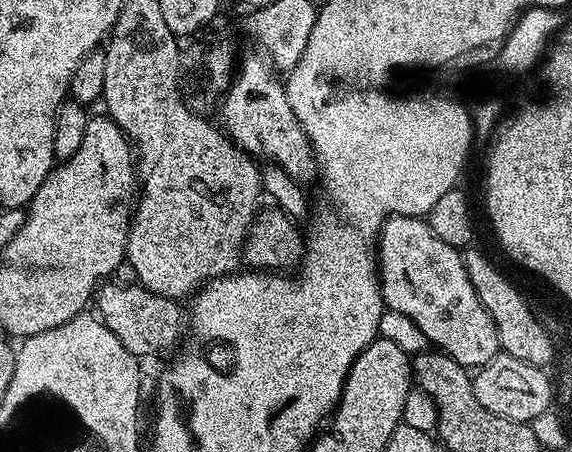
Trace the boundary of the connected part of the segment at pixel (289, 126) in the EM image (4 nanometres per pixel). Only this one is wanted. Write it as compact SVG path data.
M255 53L241 62L239 59L232 85L219 103L219 125L244 153L257 160L268 158L264 160L273 166L281 166L295 182L308 184L311 178L313 181L317 177L318 167L312 157L312 145L293 110L289 88L271 61L263 53Z

